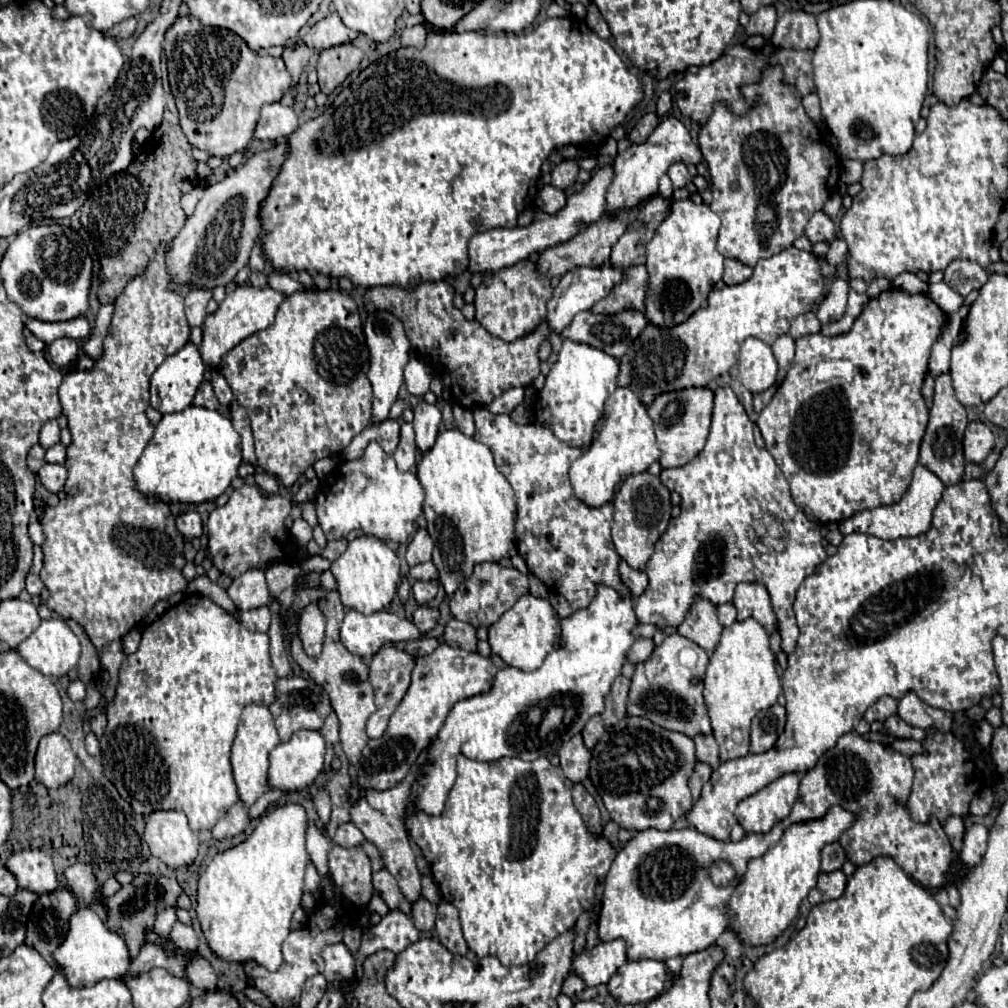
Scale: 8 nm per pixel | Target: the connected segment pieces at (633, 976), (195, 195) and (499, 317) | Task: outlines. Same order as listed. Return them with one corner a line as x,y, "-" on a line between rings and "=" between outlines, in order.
636,960
626,962
618,974
610,978
608,994
620,1004
650,1002
664,992
666,986
664,962
656,960
=
200,186
192,188
192,192
186,192
186,194
180,198
180,206
184,208
186,216
190,216
190,214
194,212
194,208
196,208
196,204
198,204
200,198
202,198
202,188
200,188
=
522,260
514,266
490,272
476,288
476,320
492,334
506,342
512,342
532,332
540,320
546,318
546,302
552,298
552,286
546,276
540,276
530,260

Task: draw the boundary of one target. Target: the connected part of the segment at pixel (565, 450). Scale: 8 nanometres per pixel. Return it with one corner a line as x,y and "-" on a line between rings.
478,408
474,412
474,422
476,422
476,434
472,438
486,444
492,450
498,470
506,476
506,480
514,488
518,504
518,518
516,518
516,536
520,542
518,554
524,556
530,574
542,580
550,590
562,594
570,602
572,610
586,608
592,602
598,582
612,588
622,588
622,580
618,574
620,556
610,538
614,506
612,502
600,508
586,506
582,500
574,496
568,480
568,468
584,452
584,448
560,442
554,436
554,432
546,426
540,424
520,426
508,414
490,414
486,408

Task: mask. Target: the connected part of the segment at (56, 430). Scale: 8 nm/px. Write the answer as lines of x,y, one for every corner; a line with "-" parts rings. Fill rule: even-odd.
48,420
46,424
44,424
44,428
40,430
40,446
42,448
50,448
50,446
54,446
54,444
58,444
60,442
60,426
58,426
58,422
56,420

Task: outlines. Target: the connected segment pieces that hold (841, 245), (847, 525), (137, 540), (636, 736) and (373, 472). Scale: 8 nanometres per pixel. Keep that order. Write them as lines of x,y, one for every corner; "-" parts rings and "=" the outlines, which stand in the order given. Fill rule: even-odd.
836,238
834,242
830,242
830,250
826,254
826,262
832,264
832,266
838,266
846,260
846,254
848,254
848,246
842,238
=
918,464
918,466
914,468
912,482
910,482
906,494
900,498
900,502
856,512
854,516
850,516
850,518
846,518
846,520
840,522
840,532
842,532
842,534
864,532
864,534
880,536
882,540
894,540
894,538
924,534
924,532
930,528
930,524
932,524
932,512
934,512
938,500
942,498
944,488
946,488
944,482
942,482
936,474
932,474
928,468
924,468
924,466
=
160,246
156,258
148,264
144,274
134,278
124,292
114,300
114,316
104,338
100,358
90,370
70,370
60,384
62,414
68,418
72,432
72,444
64,466
68,468
68,480
64,486
66,498
56,508
46,508
42,518
44,528
44,568
40,580
50,592
48,608
60,616
76,620
88,634
96,650
106,648
112,640
126,636
136,628
154,608
156,602
170,598
174,592
186,588
182,568
184,538
176,530
170,506
158,500
146,500
134,488
132,468
140,454
148,446
154,426
146,418
150,404
148,384
152,372
170,356
176,354
190,334
190,326
184,314
184,298
178,292
168,290
170,276
166,272
164,256
168,246
=
626,716
612,726
592,750
590,780
604,800
610,818
632,832
658,828
670,830
674,822
692,808
688,780
694,772
694,740
682,732
672,732
652,724
648,718
-
648,798
660,798
658,810
648,810
=
370,442
362,458
346,460
332,472
328,484
316,494
316,512
318,524
328,540
338,540
348,536
352,530
362,530
380,540
402,544
416,530
422,502
424,488
416,474
400,472
394,458
386,454
380,444

